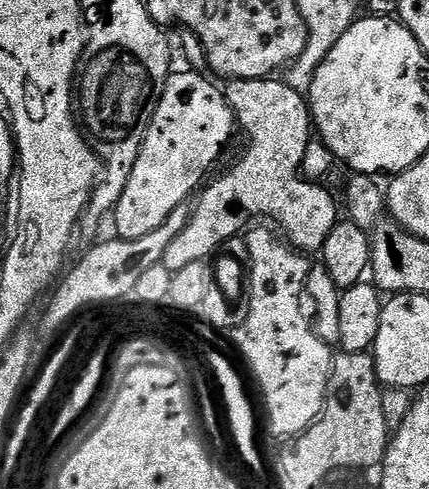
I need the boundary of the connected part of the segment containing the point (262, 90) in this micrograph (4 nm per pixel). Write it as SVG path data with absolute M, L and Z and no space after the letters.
M279 77L232 79L226 86L227 103L235 114L238 130L247 138L247 148L224 175L212 178L198 192L189 225L165 249L163 264L172 273L199 260L209 260L218 247L220 250L242 232L239 230L250 215L272 219L286 242L300 253L322 252L329 233L333 233L341 219L340 204L335 204L334 197L323 185L301 177L305 149L313 138L311 110L307 108L306 98L289 89L287 82Z

